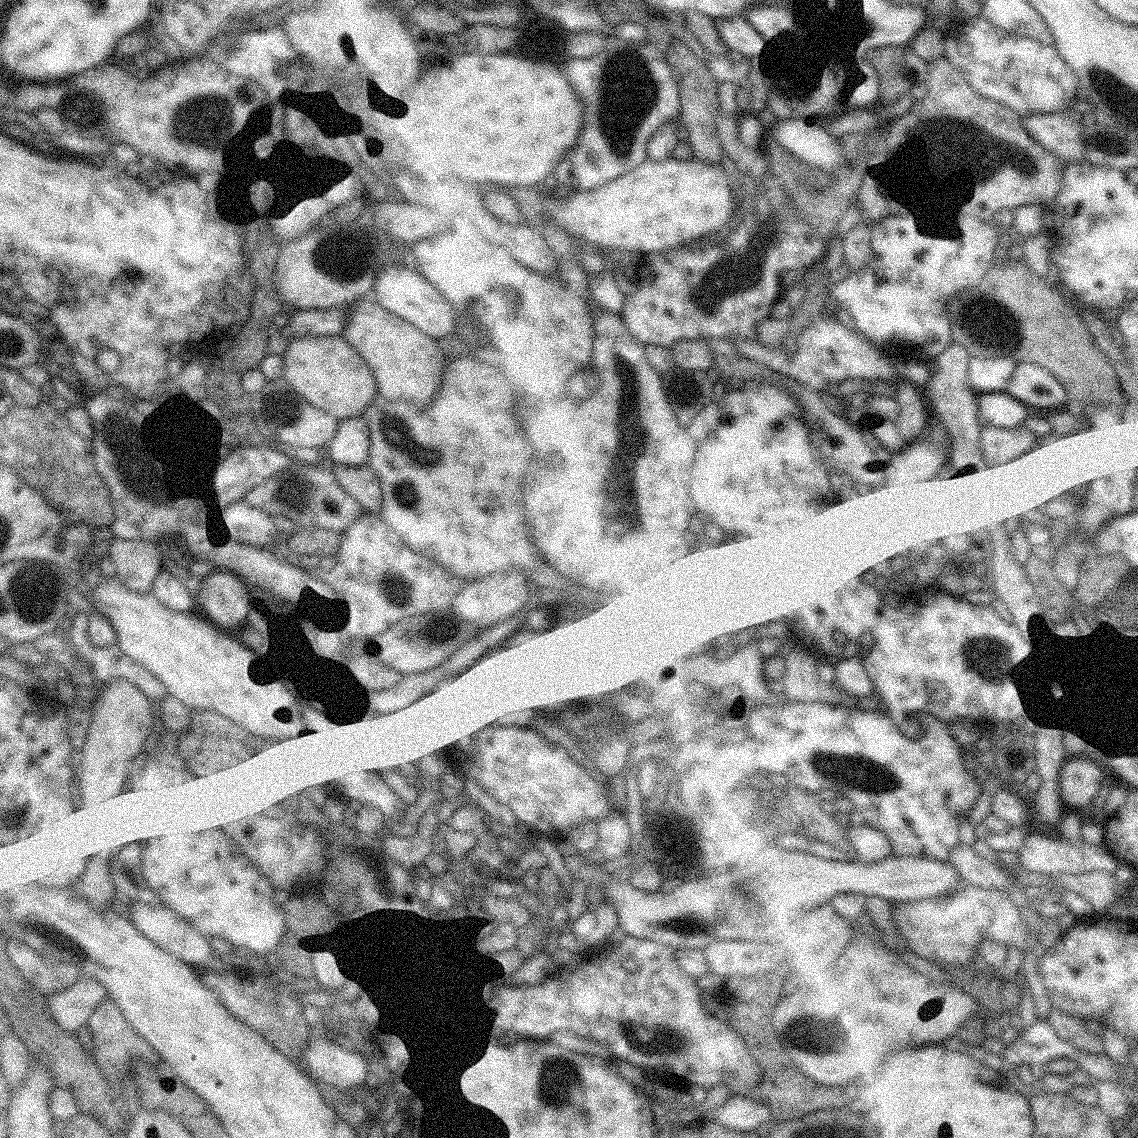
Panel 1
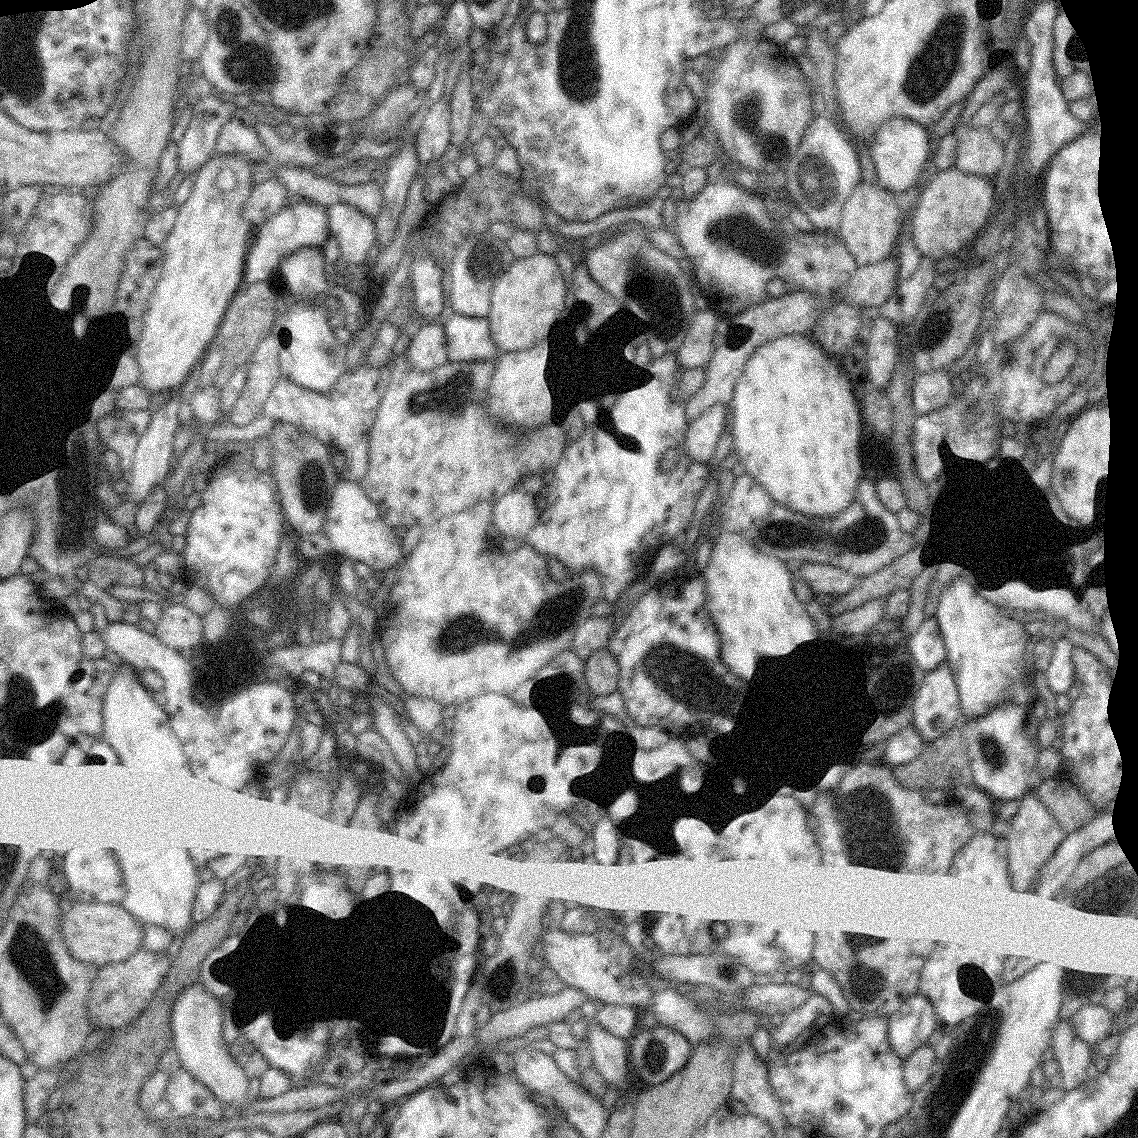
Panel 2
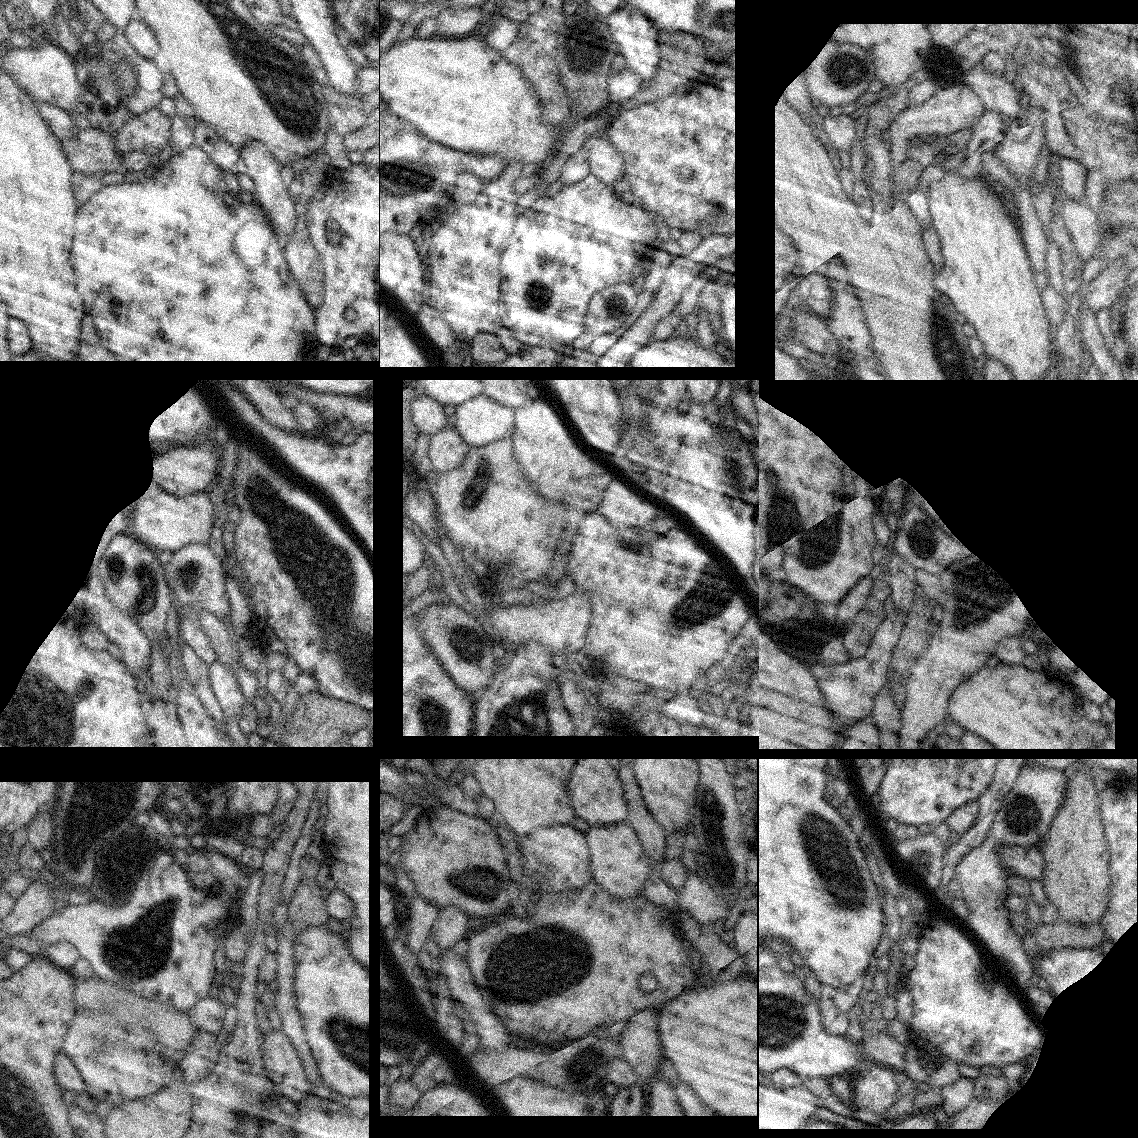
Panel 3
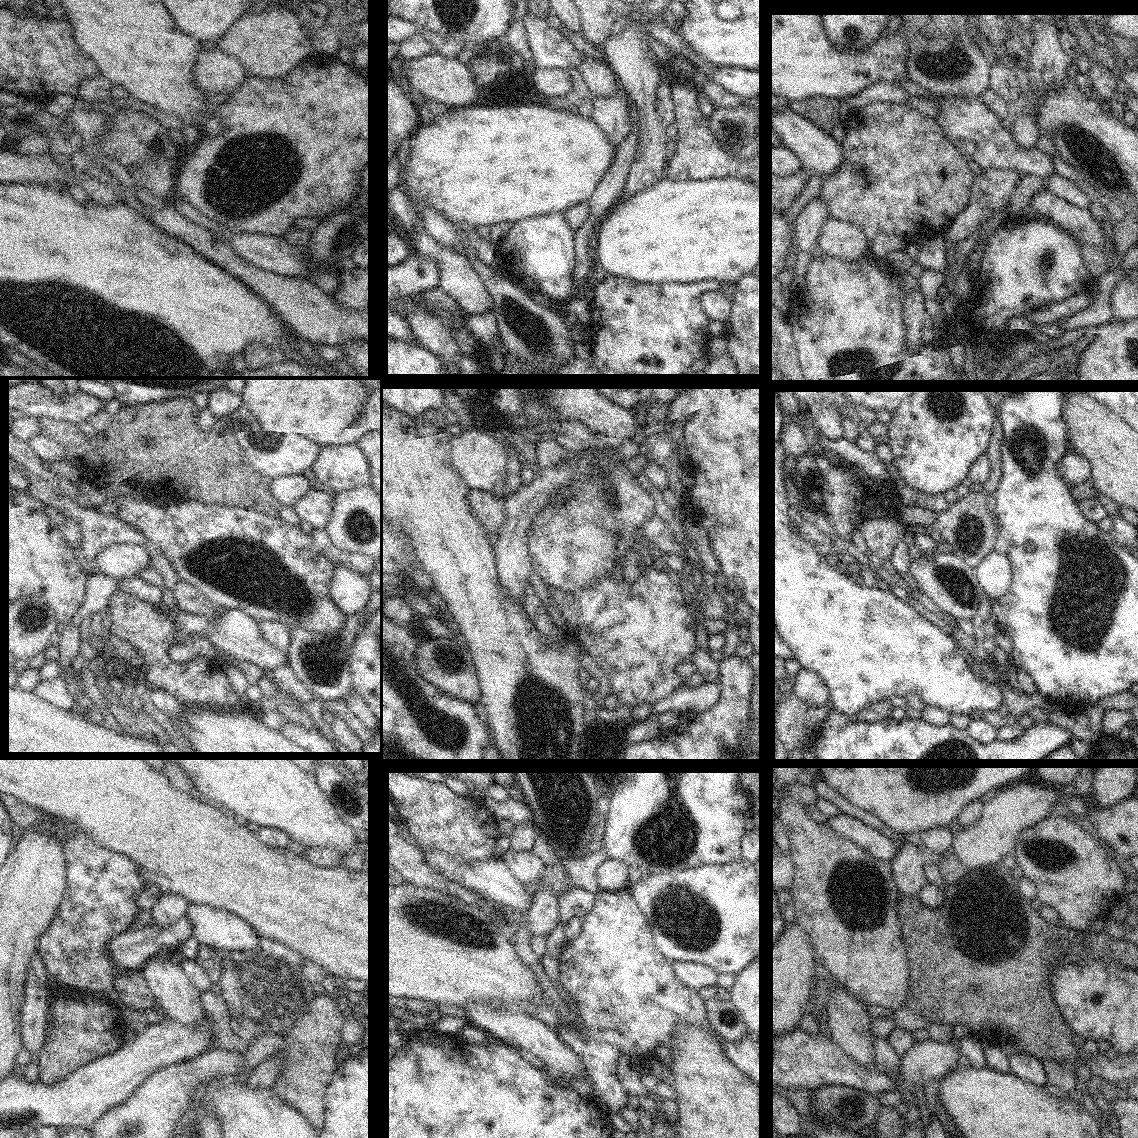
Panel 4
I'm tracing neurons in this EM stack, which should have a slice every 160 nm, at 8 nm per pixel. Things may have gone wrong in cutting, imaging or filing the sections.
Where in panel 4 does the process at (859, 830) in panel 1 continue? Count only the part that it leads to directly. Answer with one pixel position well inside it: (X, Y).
(880, 847)

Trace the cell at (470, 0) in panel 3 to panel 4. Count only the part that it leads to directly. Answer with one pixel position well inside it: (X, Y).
(610, 114)

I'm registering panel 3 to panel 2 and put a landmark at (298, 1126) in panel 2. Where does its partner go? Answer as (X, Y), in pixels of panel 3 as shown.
(837, 1092)

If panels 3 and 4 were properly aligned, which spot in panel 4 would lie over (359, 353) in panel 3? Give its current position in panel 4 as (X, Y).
(648, 1089)

